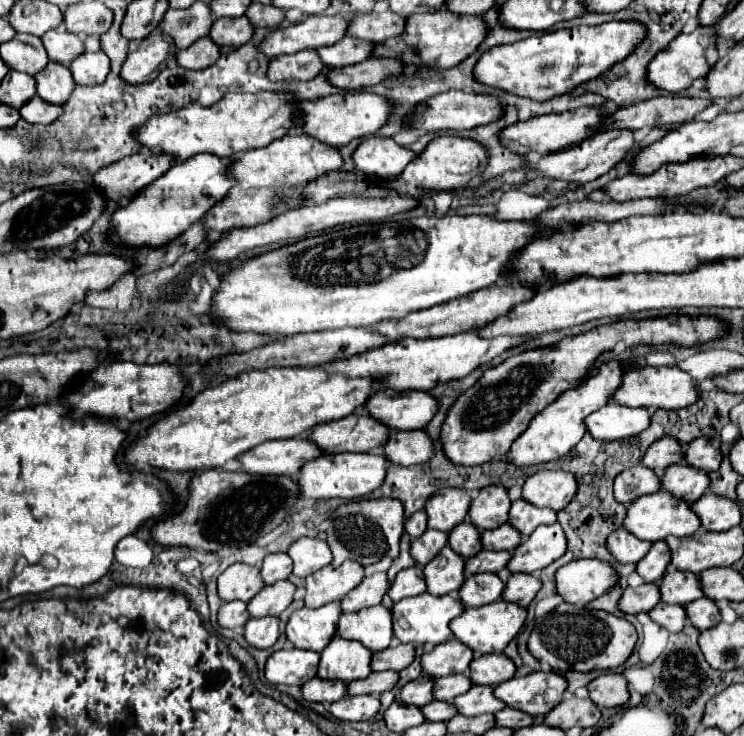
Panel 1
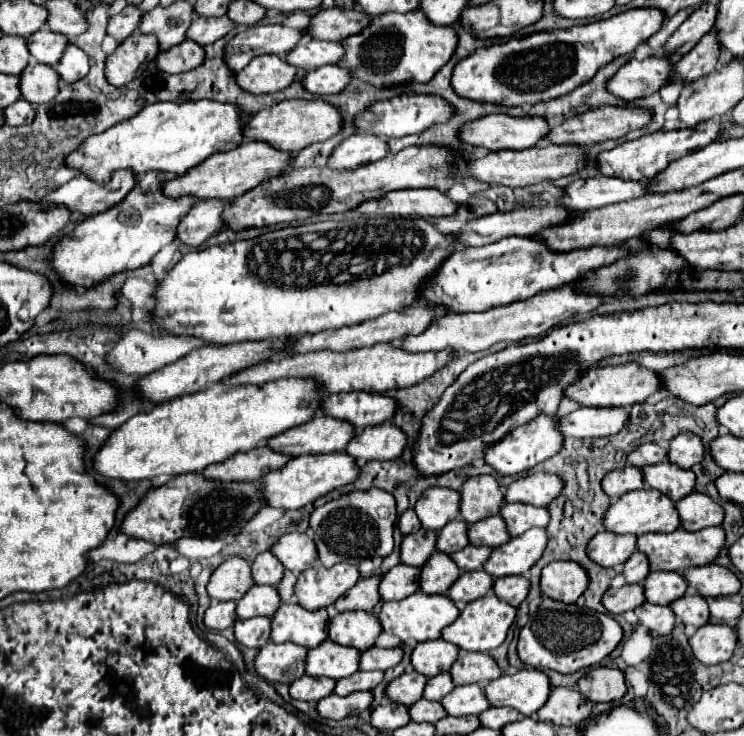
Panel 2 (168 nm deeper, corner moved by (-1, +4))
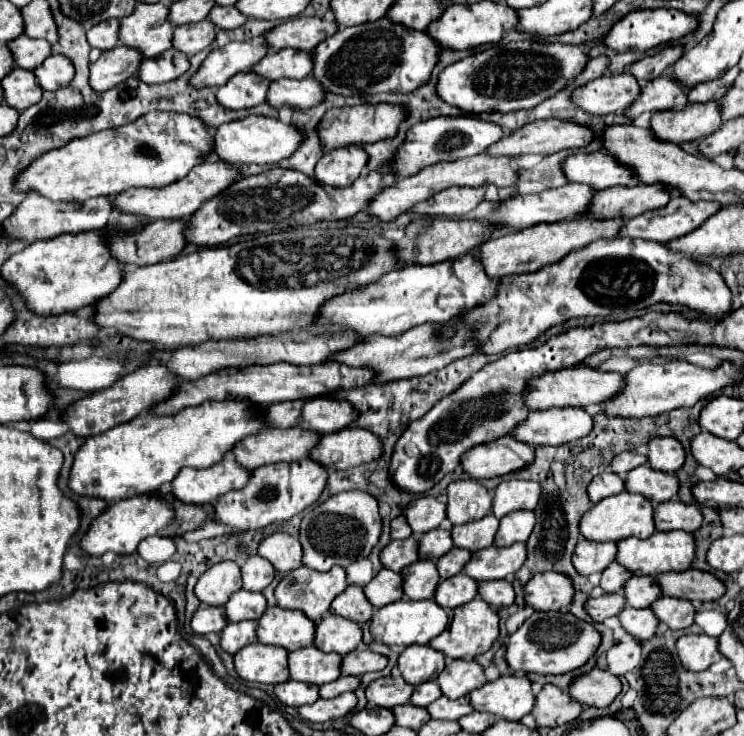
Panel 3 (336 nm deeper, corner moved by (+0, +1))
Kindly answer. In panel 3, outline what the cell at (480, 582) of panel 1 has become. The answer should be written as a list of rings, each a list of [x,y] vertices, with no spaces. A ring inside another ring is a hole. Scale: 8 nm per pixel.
[[[460,573],[456,577],[450,577],[438,583],[434,601],[444,609],[454,609],[458,605],[472,601],[476,595],[478,595],[478,581],[474,581],[472,577],[466,577],[466,573]]]

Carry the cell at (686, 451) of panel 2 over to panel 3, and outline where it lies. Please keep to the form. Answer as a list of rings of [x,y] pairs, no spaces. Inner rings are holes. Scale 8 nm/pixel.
[[[656,437],[648,443],[650,467],[676,473],[686,461],[686,449],[676,437]]]

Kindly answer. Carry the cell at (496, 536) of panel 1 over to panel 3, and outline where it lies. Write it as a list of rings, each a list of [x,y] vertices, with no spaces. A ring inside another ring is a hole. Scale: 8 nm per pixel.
[[[486,515],[480,521],[472,521],[472,523],[454,527],[452,539],[456,547],[476,553],[478,549],[494,545],[496,531],[498,531],[498,519],[494,515]]]

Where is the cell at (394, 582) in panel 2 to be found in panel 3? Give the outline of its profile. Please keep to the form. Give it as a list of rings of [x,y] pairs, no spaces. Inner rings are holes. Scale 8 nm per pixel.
[[[382,569],[364,587],[364,593],[366,593],[368,601],[374,607],[390,605],[390,603],[394,603],[394,601],[398,601],[398,599],[404,597],[404,593],[402,593],[402,575],[394,573],[394,571],[388,571],[388,569]]]

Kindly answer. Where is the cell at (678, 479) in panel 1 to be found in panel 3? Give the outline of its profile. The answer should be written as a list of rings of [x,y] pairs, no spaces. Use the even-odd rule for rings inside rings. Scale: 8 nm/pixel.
[[[640,465],[632,469],[626,477],[626,491],[640,493],[646,499],[650,499],[654,505],[674,499],[678,495],[678,489],[680,489],[680,481],[676,473],[662,473],[650,469],[648,465]]]

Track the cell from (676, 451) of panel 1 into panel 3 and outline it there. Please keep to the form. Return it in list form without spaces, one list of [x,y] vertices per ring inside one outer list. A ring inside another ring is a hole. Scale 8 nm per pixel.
[[[624,451],[614,457],[612,471],[618,473],[620,477],[626,477],[626,473],[630,473],[630,469],[636,469],[638,465],[646,465],[646,455],[638,451]]]

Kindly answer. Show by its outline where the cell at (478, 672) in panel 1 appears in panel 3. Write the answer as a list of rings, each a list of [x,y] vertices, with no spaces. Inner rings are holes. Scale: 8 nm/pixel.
[[[446,659],[446,667],[436,681],[446,697],[458,699],[482,687],[488,679],[484,675],[484,667],[474,659]]]

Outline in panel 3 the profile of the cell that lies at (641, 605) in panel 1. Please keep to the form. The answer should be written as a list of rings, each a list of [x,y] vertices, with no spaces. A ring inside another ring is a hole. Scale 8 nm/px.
[[[604,593],[598,599],[588,599],[586,601],[586,611],[594,621],[604,621],[612,615],[618,615],[626,605],[626,599],[620,593]]]

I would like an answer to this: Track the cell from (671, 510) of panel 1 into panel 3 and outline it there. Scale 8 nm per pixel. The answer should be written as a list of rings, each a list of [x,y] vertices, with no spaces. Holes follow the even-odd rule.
[[[626,491],[602,499],[598,505],[594,505],[594,509],[586,511],[586,515],[580,521],[580,533],[590,541],[622,541],[626,537],[646,539],[654,531],[656,529],[654,529],[652,501],[646,501],[646,497]]]

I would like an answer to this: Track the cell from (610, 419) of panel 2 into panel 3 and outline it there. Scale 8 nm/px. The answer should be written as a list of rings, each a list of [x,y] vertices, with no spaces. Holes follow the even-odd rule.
[[[580,407],[532,411],[512,435],[530,445],[564,445],[586,437],[594,427],[592,415]]]

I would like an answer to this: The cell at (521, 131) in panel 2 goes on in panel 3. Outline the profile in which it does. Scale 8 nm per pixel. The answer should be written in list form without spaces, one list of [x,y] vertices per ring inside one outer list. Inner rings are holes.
[[[468,115],[434,117],[434,119],[428,119],[428,121],[422,121],[410,127],[410,131],[406,133],[406,141],[398,149],[396,159],[390,169],[392,173],[396,173],[396,177],[414,175],[420,169],[440,163],[440,161],[456,161],[456,159],[484,153],[490,145],[494,145],[494,141],[498,141],[498,137],[506,137],[506,131],[492,121],[482,121],[482,119],[468,117]]]

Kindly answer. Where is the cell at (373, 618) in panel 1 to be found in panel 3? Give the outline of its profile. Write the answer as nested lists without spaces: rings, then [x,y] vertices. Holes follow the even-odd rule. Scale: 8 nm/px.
[[[330,615],[316,623],[314,645],[326,653],[334,651],[340,655],[348,655],[360,643],[362,643],[362,629],[354,621],[344,621],[338,615]]]

